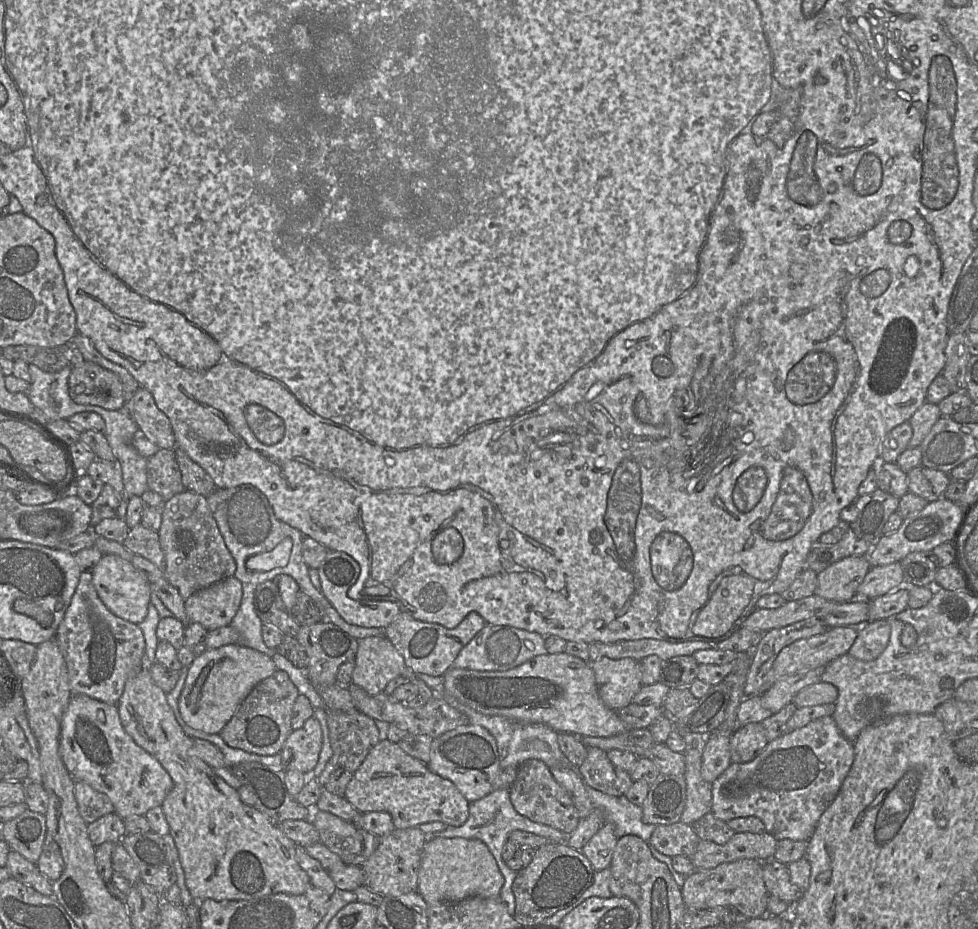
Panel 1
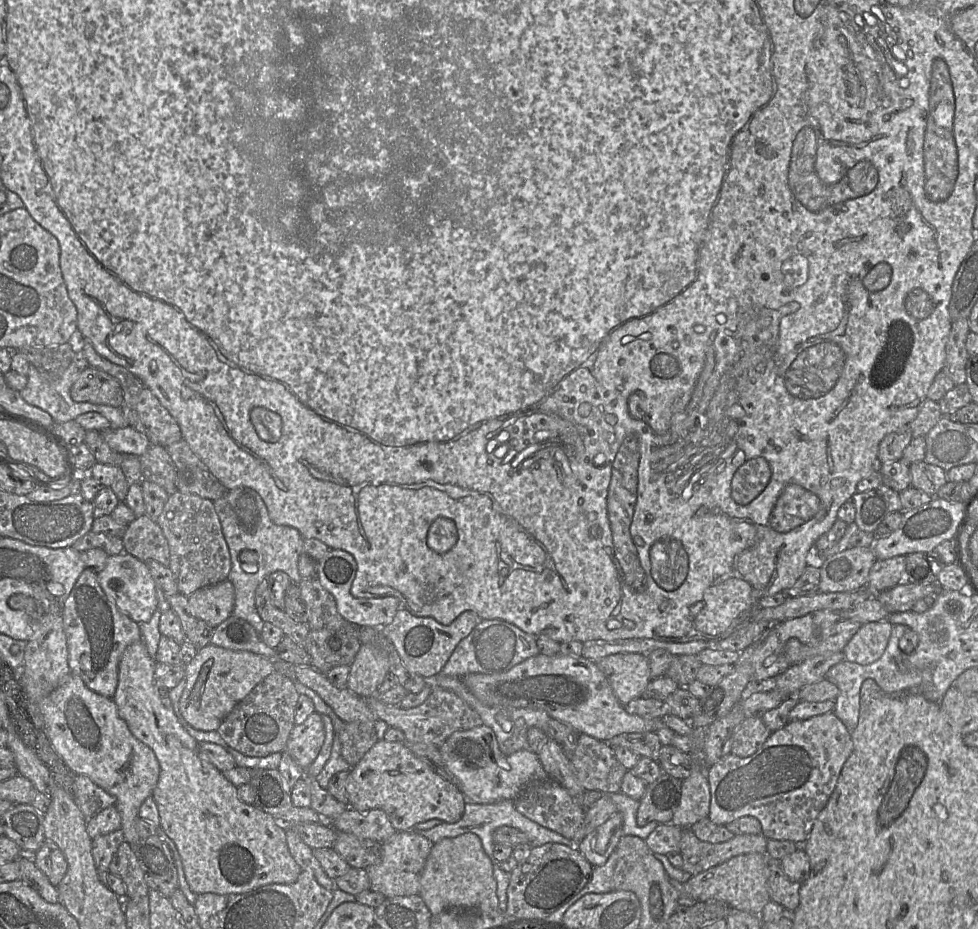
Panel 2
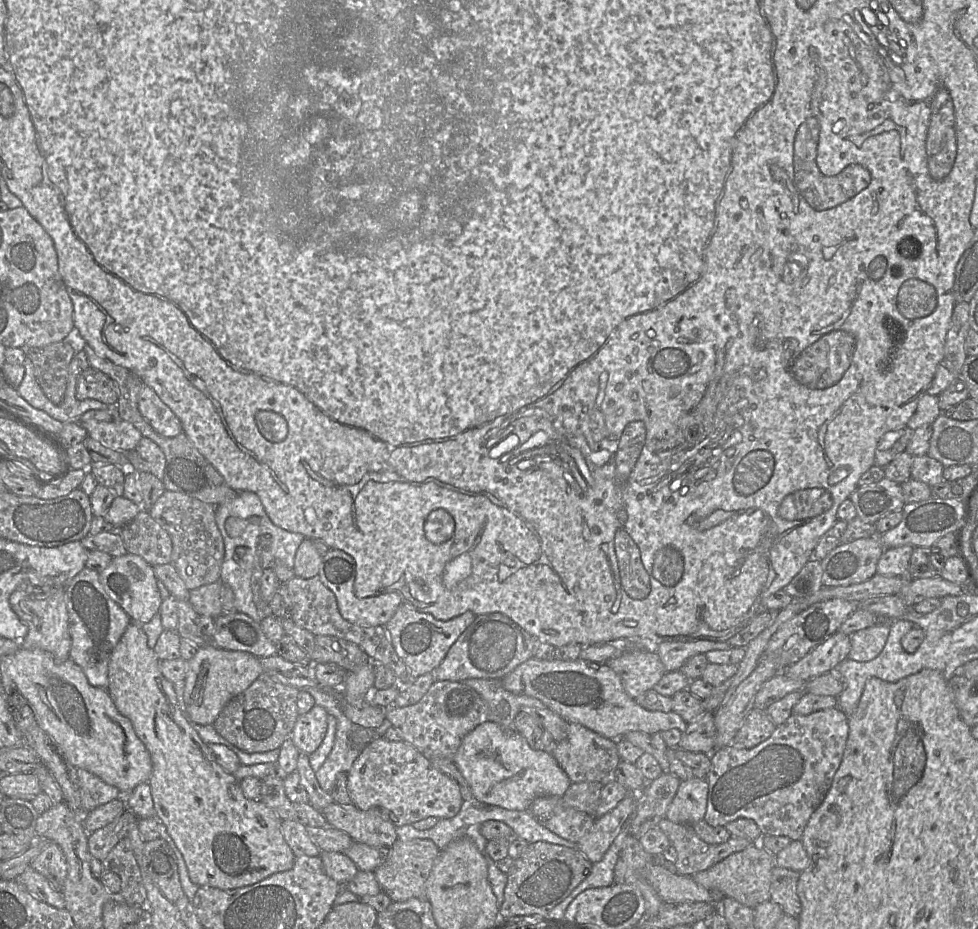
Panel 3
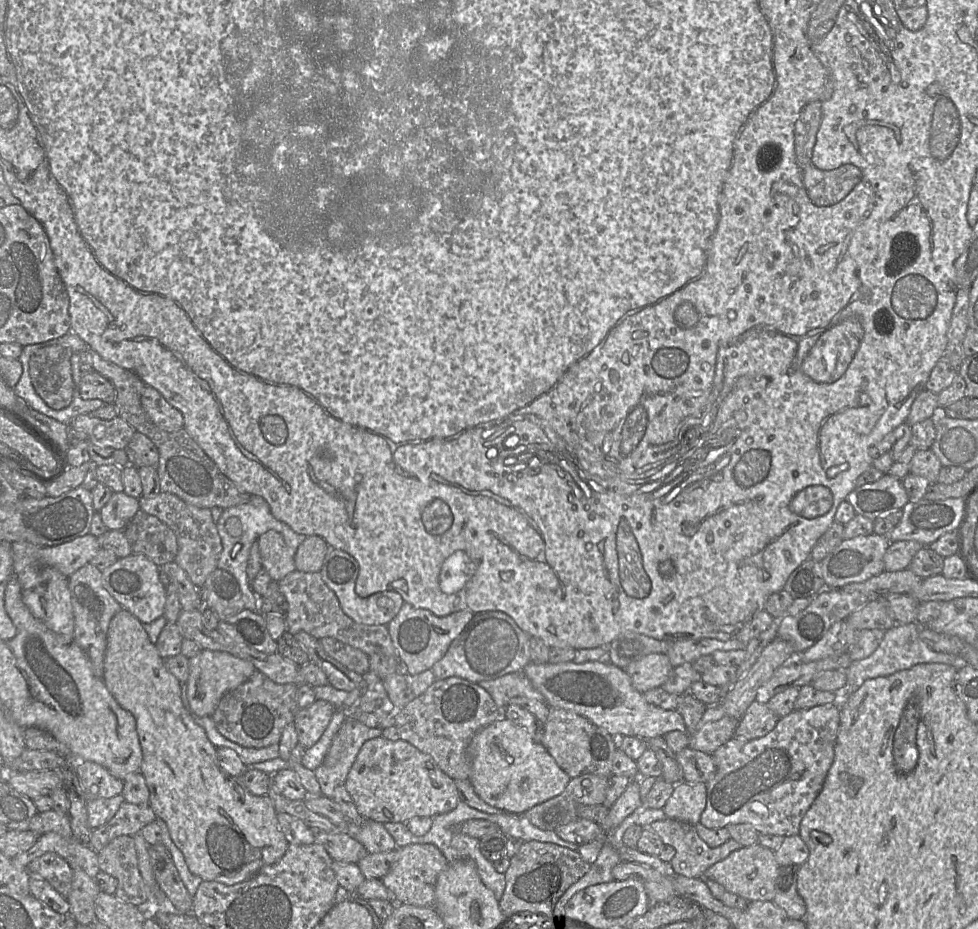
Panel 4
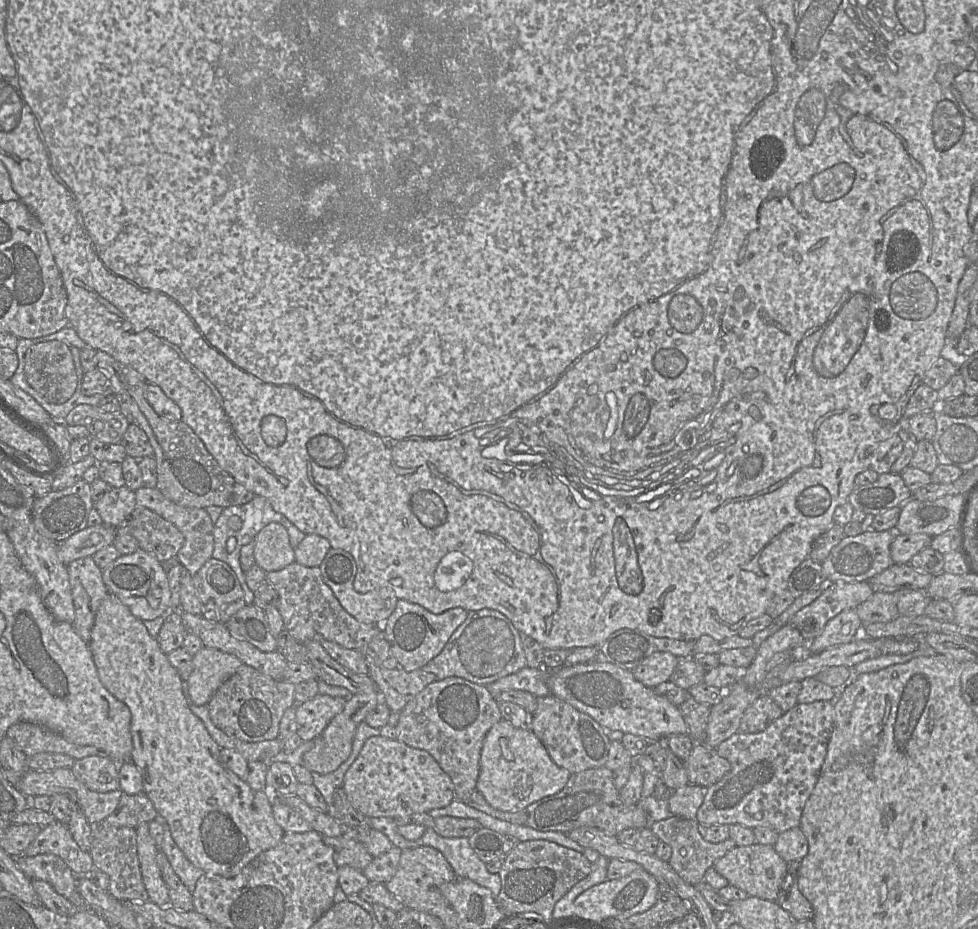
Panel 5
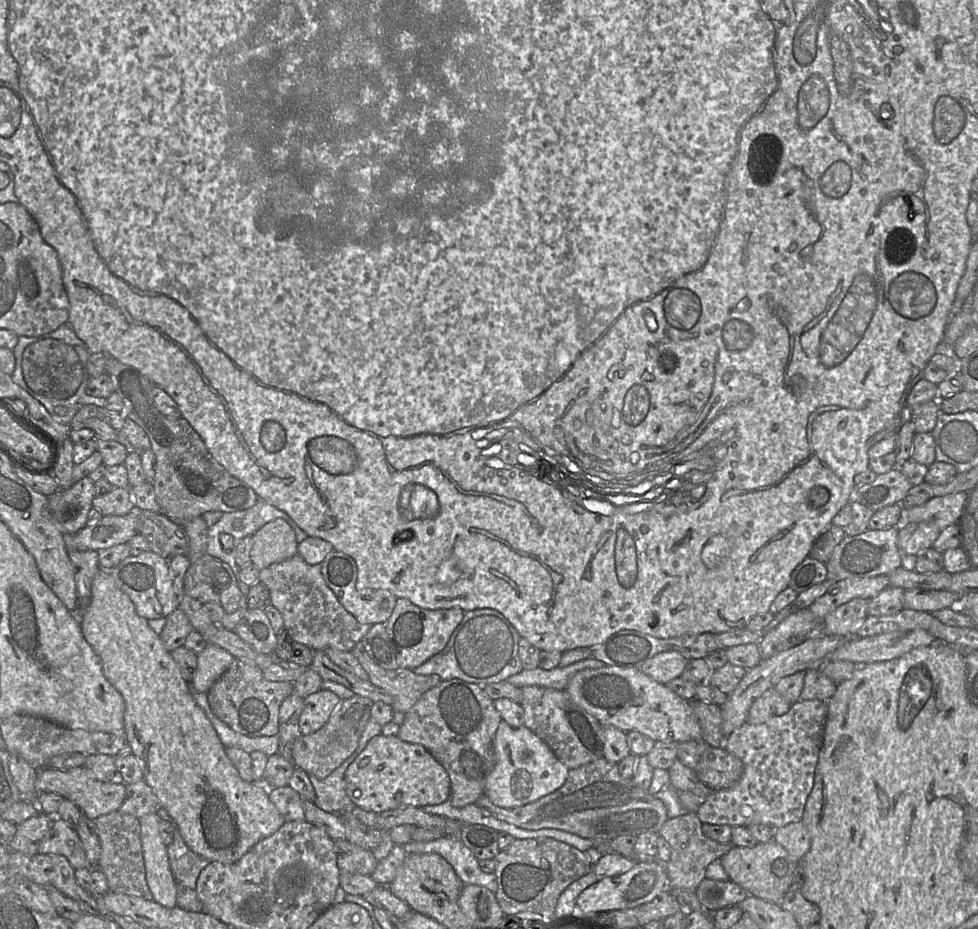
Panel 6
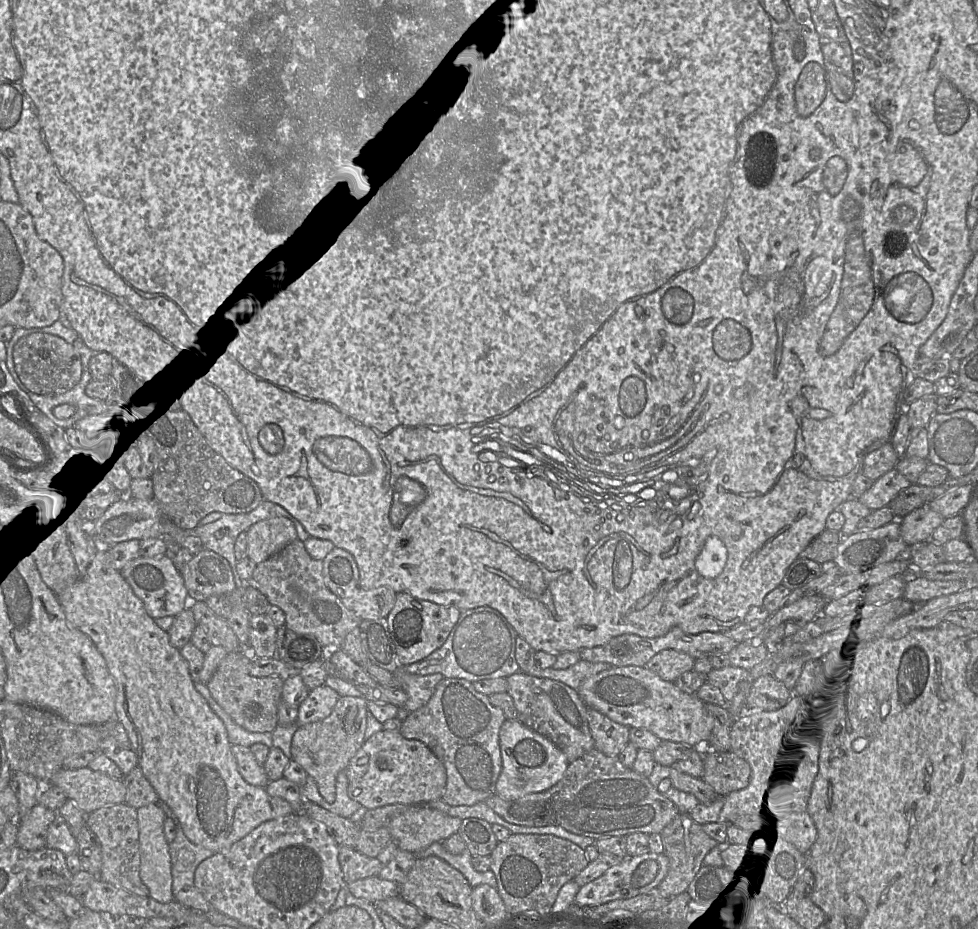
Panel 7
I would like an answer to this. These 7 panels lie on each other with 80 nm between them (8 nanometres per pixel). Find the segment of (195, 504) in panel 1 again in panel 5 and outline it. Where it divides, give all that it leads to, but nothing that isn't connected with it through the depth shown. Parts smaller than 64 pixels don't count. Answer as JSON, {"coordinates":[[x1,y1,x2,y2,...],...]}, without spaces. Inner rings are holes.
{"coordinates":[[141,487,135,491,136,504,145,507,168,522,172,523,184,536,184,544,176,558,189,571,192,577,212,558,214,549,214,524,204,508,190,508,175,504,166,498,157,488]]}

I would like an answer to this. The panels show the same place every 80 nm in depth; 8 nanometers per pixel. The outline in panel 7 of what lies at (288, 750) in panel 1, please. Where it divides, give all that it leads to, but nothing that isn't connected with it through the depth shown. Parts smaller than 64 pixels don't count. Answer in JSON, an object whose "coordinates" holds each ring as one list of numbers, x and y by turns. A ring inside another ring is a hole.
{"coordinates":[[326,685,311,690,306,700,298,708,296,723,304,726,329,717,340,697,338,692]]}

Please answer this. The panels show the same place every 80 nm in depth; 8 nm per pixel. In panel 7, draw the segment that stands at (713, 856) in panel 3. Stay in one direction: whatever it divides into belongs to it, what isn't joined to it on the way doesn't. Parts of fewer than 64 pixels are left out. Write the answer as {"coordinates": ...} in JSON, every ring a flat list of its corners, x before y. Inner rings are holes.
{"coordinates":[[688,813,679,814,660,833,664,841,665,855,669,859,669,871,658,887,661,896,672,899,687,892,690,884,703,867,705,856,719,843,709,837]]}

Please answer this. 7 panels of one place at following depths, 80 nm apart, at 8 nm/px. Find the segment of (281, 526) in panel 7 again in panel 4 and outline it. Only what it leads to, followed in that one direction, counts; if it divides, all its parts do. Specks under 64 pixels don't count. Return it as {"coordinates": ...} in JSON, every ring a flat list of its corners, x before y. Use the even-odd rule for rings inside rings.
{"coordinates":[[268,530,257,539,261,556,262,568,271,576,272,580,280,581,295,571,294,556,289,553,283,536]]}

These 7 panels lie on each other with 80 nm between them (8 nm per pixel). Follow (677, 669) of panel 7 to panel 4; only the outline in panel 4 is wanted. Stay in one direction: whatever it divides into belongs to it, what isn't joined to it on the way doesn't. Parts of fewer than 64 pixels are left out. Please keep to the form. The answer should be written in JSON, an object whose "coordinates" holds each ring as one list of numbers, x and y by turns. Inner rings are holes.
{"coordinates":[[651,653,630,663,624,670,630,676,633,687,640,693,644,693,661,687,673,668,666,654]]}

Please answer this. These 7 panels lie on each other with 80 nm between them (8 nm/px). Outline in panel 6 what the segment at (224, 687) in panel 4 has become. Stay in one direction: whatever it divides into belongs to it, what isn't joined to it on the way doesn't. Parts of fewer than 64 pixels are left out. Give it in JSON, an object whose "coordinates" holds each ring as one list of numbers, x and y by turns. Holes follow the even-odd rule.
{"coordinates":[[207,645,197,655,197,669,192,685,198,692,208,693,215,681,230,667,235,660,225,649]]}

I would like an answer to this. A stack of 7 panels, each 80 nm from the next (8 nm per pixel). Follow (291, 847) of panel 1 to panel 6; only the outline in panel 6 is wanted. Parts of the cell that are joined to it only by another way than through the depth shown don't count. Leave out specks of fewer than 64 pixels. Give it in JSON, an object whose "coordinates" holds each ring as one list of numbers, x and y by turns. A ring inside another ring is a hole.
{"coordinates":[[101,568,94,577,91,585,91,600,89,605,80,610,77,614,81,631,99,656,102,662,103,673,107,680,116,688,125,702,124,730,128,743,128,752,138,758,143,766,143,780,151,787,157,796,161,807,165,808,175,823,181,837,187,846,197,855,208,859,210,862,221,862,233,864,243,857,259,841,274,834,286,821,279,813,276,806,269,798,269,788,261,783,249,783,244,781,237,769,226,755,226,747,219,739,214,727,201,707,197,705,191,695,186,681,183,679,180,670,173,660,171,653,165,648,160,636,157,635,148,625,147,619,140,617,129,596,116,584,108,570]]}

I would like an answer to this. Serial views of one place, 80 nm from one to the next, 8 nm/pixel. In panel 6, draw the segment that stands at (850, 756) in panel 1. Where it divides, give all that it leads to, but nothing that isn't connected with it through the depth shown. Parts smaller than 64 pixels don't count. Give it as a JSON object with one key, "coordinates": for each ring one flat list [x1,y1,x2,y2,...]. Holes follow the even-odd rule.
{"coordinates":[[800,699,784,715,757,725,745,722,735,729,723,747,742,761,742,776,732,787,710,792,695,812,700,822,731,827,761,824,775,830,801,821,814,784,827,710,825,701]]}

